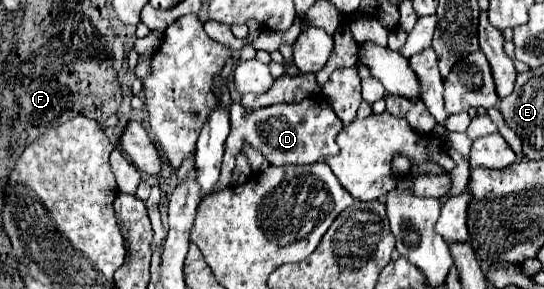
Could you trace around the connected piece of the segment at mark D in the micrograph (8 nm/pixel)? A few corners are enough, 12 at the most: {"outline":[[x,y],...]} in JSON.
{"outline":[[323,95],[231,105],[215,193],[249,143],[275,167],[339,153],[343,123]]}

